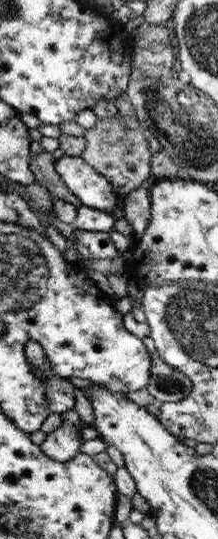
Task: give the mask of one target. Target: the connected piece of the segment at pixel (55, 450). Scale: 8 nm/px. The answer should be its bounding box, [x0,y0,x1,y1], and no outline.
[41,409,89,463]

